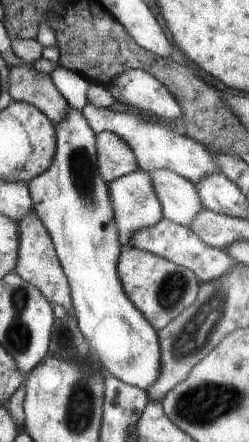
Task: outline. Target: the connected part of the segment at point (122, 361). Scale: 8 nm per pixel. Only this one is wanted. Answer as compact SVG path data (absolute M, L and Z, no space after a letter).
M74 106L70 107L70 117L64 119L57 127L58 155L54 159L54 167L29 183L37 204L36 210L57 244L60 259L73 285L76 317L81 323L84 335L98 353L101 365L116 379L147 391L161 374L160 336L153 324L146 319L145 314L138 311L137 306L126 295L121 277L118 275L118 258L121 257L124 249L121 247L121 233L118 232L109 183L105 181L100 171L97 131L94 131L84 112Z

